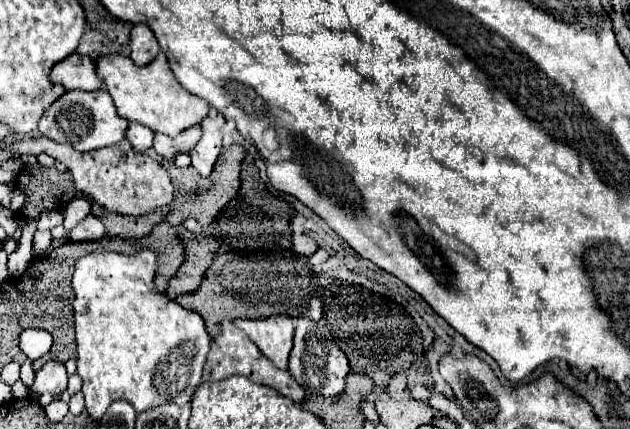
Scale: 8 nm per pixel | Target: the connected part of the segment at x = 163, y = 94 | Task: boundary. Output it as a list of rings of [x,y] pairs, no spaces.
[[[159,52],[159,56],[143,68],[121,54],[101,56],[97,58],[97,74],[105,80],[105,86],[117,106],[119,116],[127,118],[129,122],[149,126],[153,132],[177,136],[183,130],[199,124],[209,114],[211,108],[203,98],[197,98],[195,94],[187,92],[177,82],[163,52]]]

